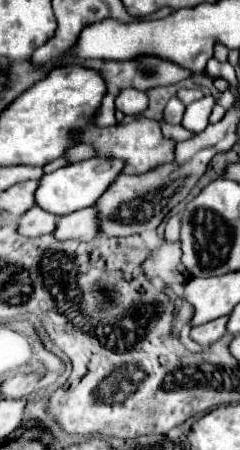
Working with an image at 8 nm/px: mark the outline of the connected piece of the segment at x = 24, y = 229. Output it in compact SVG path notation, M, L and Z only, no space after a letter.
M32 207L20 217L20 235L24 237L38 237L52 233L56 227L56 215L50 215L48 211L42 211L40 207Z

